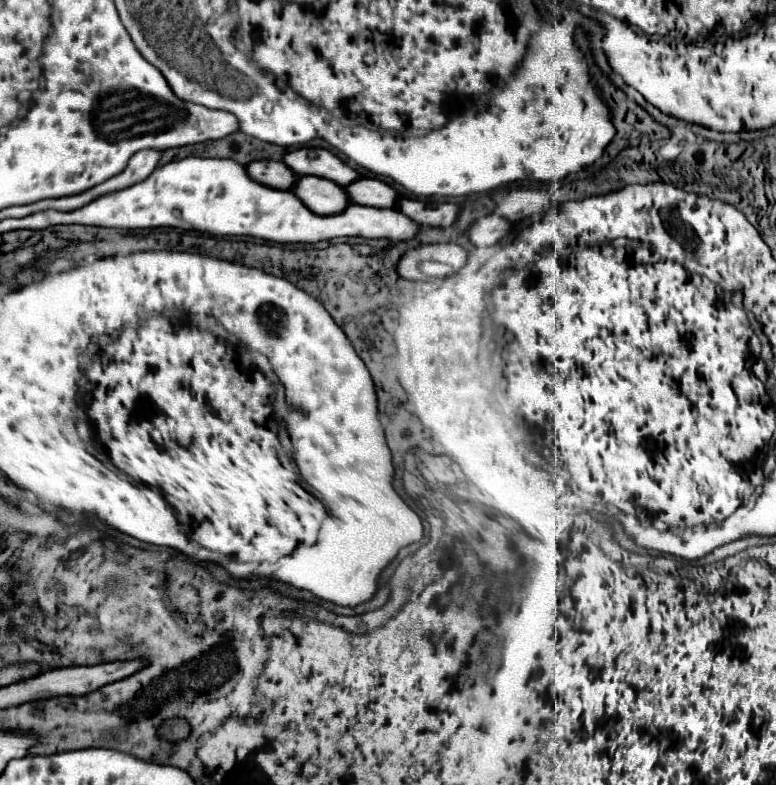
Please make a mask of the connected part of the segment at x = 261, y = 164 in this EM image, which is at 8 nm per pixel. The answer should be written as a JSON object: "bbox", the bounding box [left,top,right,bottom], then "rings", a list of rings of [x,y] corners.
{"bbox":[247,161,297,189],"rings":[[[253,161],[247,171],[255,181],[275,189],[291,189],[297,181],[297,175],[283,161]]]}

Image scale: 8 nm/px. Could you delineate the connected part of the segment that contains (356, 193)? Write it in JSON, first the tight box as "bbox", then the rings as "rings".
{"bbox":[347,177,399,209],"rings":[[[373,177],[351,183],[347,187],[347,193],[353,203],[379,207],[379,209],[393,209],[399,199],[399,193],[391,185],[387,185],[379,179],[373,179]]]}

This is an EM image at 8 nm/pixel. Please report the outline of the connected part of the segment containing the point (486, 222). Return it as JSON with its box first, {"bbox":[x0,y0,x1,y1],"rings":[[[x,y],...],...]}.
{"bbox":[469,213,511,247],"rings":[[[493,213],[471,225],[469,239],[475,247],[491,247],[497,245],[509,231],[511,231],[511,223],[507,219],[501,219],[501,215]]]}

